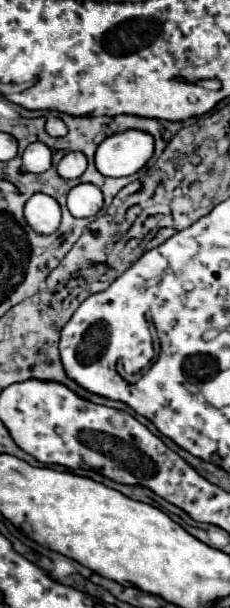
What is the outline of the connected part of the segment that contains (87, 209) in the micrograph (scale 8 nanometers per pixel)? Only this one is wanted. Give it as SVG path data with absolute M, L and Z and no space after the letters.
M77 184L67 194L67 208L75 218L95 216L103 208L103 194L95 184Z

